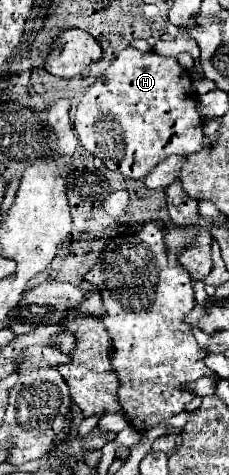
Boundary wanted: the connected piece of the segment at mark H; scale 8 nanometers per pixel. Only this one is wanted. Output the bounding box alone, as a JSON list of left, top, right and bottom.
[74,46,204,180]

